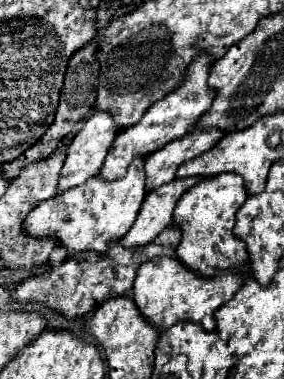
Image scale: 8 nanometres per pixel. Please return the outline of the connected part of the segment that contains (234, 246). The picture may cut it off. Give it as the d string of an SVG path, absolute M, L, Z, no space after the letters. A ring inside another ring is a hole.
M223 172L217 176L209 176L199 184L191 186L173 212L173 222L181 226L183 236L177 246L177 258L185 262L187 268L195 270L201 276L211 276L219 270L241 268L247 260L247 246L241 238L235 236L235 214L247 200L247 188L239 174Z

